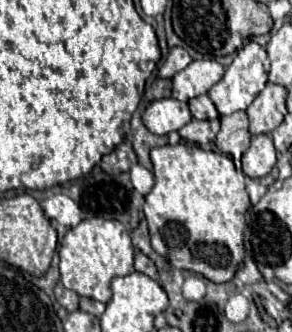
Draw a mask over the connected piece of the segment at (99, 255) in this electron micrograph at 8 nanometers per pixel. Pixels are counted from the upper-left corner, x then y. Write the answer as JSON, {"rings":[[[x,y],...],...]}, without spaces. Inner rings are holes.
{"rings":[[[106,218],[82,220],[78,226],[66,232],[58,254],[60,254],[62,284],[78,292],[80,296],[88,296],[104,304],[112,296],[110,280],[134,272],[132,262],[134,262],[135,250],[130,242],[130,232],[118,220],[106,220]]]}

